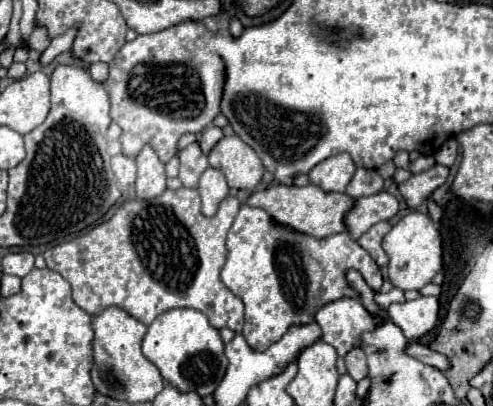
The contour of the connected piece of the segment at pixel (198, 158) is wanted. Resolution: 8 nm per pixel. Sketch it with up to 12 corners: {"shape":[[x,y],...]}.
{"shape":[[198,141],[178,153],[184,187],[196,187],[208,167]]}

